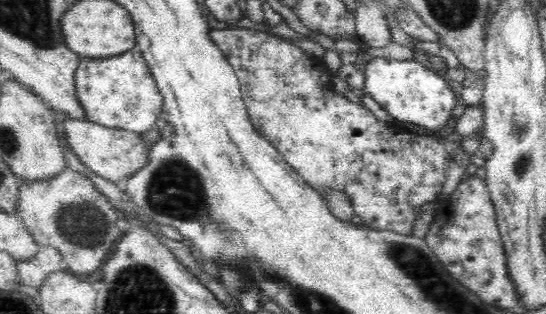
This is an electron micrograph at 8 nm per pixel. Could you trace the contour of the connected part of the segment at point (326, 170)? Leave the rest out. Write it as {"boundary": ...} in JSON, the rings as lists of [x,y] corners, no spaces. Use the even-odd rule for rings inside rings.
{"boundary":[[[244,28],[244,29],[210,29],[208,32],[208,40],[212,42],[212,46],[216,47],[216,50],[220,52],[222,58],[226,60],[226,64],[230,66],[232,74],[236,76],[236,80],[239,83],[241,89],[241,98],[244,101],[248,119],[254,126],[254,129],[266,140],[272,144],[272,147],[280,154],[280,157],[284,160],[284,163],[288,164],[292,169],[295,169],[302,177],[302,180],[310,187],[314,187],[316,191],[320,191],[322,188],[338,188],[343,192],[350,194],[350,198],[353,199],[353,208],[356,215],[359,215],[362,219],[363,225],[368,228],[372,228],[380,231],[401,233],[408,235],[412,233],[413,221],[415,219],[414,207],[421,206],[423,203],[431,202],[437,204],[441,199],[441,189],[444,185],[444,164],[447,162],[447,155],[450,152],[458,154],[458,160],[470,164],[470,155],[462,151],[460,147],[460,141],[455,140],[452,143],[439,141],[438,138],[434,138],[434,135],[416,135],[408,132],[396,132],[394,128],[390,127],[387,123],[378,120],[372,112],[362,105],[357,105],[346,99],[344,94],[338,94],[333,90],[332,79],[334,73],[332,73],[321,59],[308,56],[302,49],[284,41],[279,36],[270,37],[265,33],[259,31]]]}

